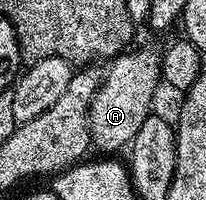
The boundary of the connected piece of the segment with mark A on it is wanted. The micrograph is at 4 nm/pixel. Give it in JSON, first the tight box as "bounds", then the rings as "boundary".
{"bounds":[88,49,161,155],"boundary":[[[136,49],[125,51],[113,58],[112,65],[103,74],[100,85],[96,89],[94,99],[88,112],[88,136],[91,144],[105,149],[105,154],[112,155],[115,149],[123,150],[131,146],[134,135],[138,135],[138,127],[146,123],[153,112],[152,100],[156,97],[156,88],[161,88],[160,53],[152,49]]]}

